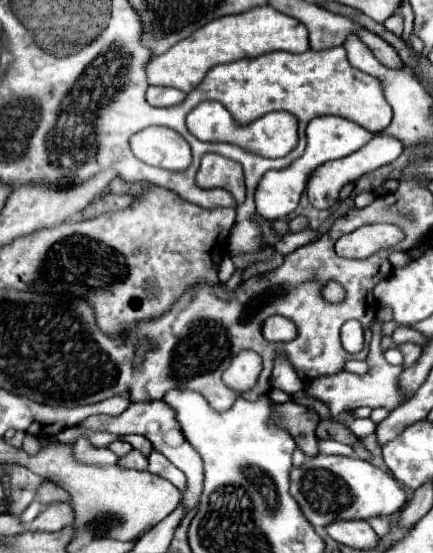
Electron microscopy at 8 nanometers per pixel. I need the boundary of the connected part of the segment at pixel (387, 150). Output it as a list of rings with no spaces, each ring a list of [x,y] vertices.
[[[378,136],[378,138],[372,138],[362,150],[346,156],[346,158],[340,158],[340,160],[334,160],[334,162],[328,162],[326,166],[322,166],[322,170],[314,170],[314,176],[310,176],[310,182],[308,182],[308,200],[312,206],[320,208],[320,210],[326,210],[330,208],[334,202],[338,202],[338,192],[344,184],[348,182],[354,182],[358,180],[360,176],[380,168],[380,166],[386,166],[386,164],[392,164],[398,156],[402,154],[402,144],[396,140],[396,138],[390,138],[390,136]]]

